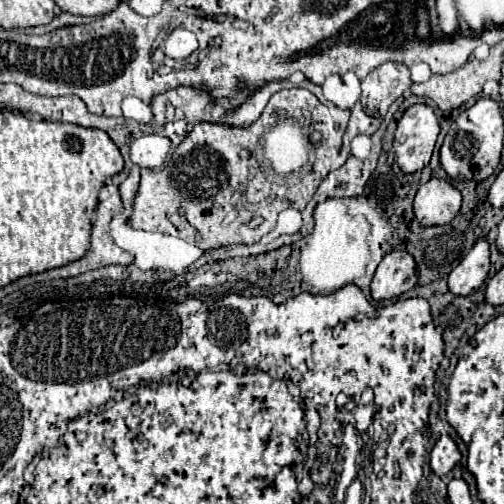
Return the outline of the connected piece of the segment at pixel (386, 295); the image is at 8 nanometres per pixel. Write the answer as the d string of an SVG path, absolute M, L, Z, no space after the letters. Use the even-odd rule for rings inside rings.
M388 252L376 268L374 280L370 284L374 300L396 298L418 282L414 258L408 252Z

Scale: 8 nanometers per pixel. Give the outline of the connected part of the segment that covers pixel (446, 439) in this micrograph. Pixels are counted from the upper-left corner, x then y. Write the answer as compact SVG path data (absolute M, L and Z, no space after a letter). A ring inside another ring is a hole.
M442 434L440 440L436 442L436 446L432 448L432 454L430 454L432 472L436 476L446 476L460 462L460 458L462 456L460 456L456 442L448 434Z

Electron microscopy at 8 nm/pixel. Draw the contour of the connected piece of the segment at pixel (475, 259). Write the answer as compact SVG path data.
M482 238L466 254L466 258L448 274L448 290L456 296L470 296L484 284L488 268L490 268L490 246Z

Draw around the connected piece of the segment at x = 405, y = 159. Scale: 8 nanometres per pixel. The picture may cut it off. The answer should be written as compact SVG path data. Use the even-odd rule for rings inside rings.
M414 104L404 112L394 138L396 164L402 172L418 172L430 162L438 132L438 118L430 106Z

